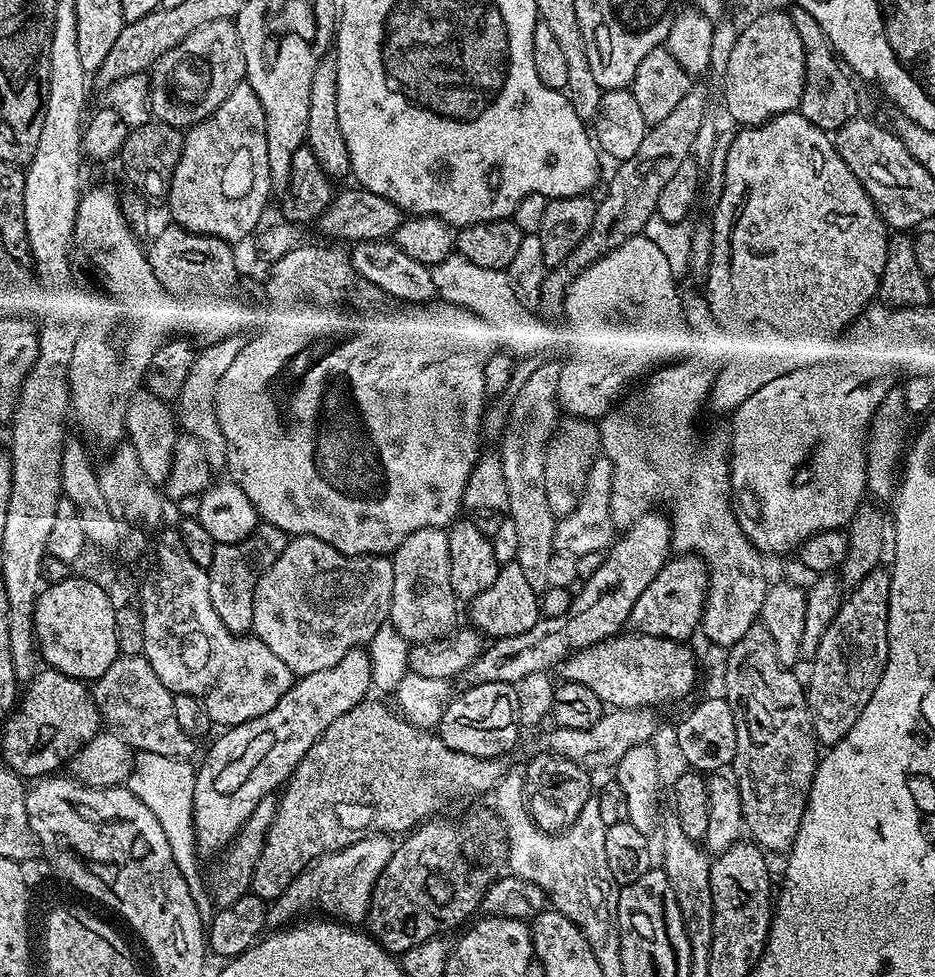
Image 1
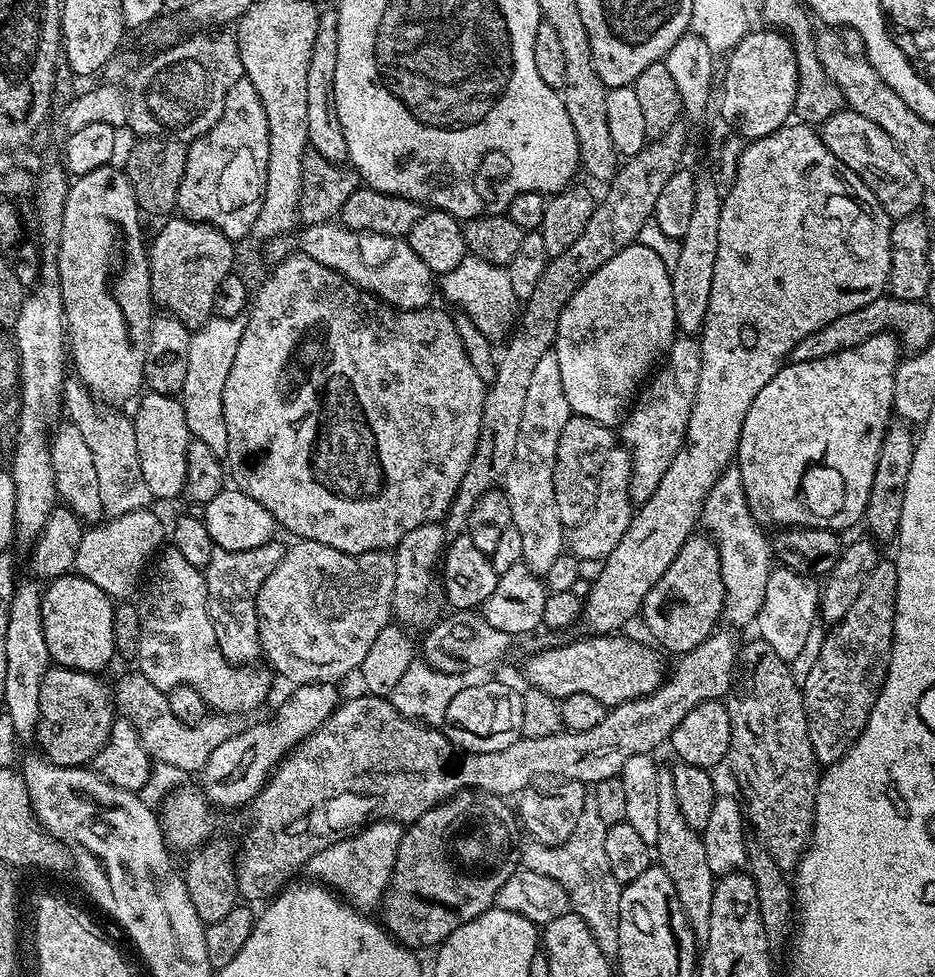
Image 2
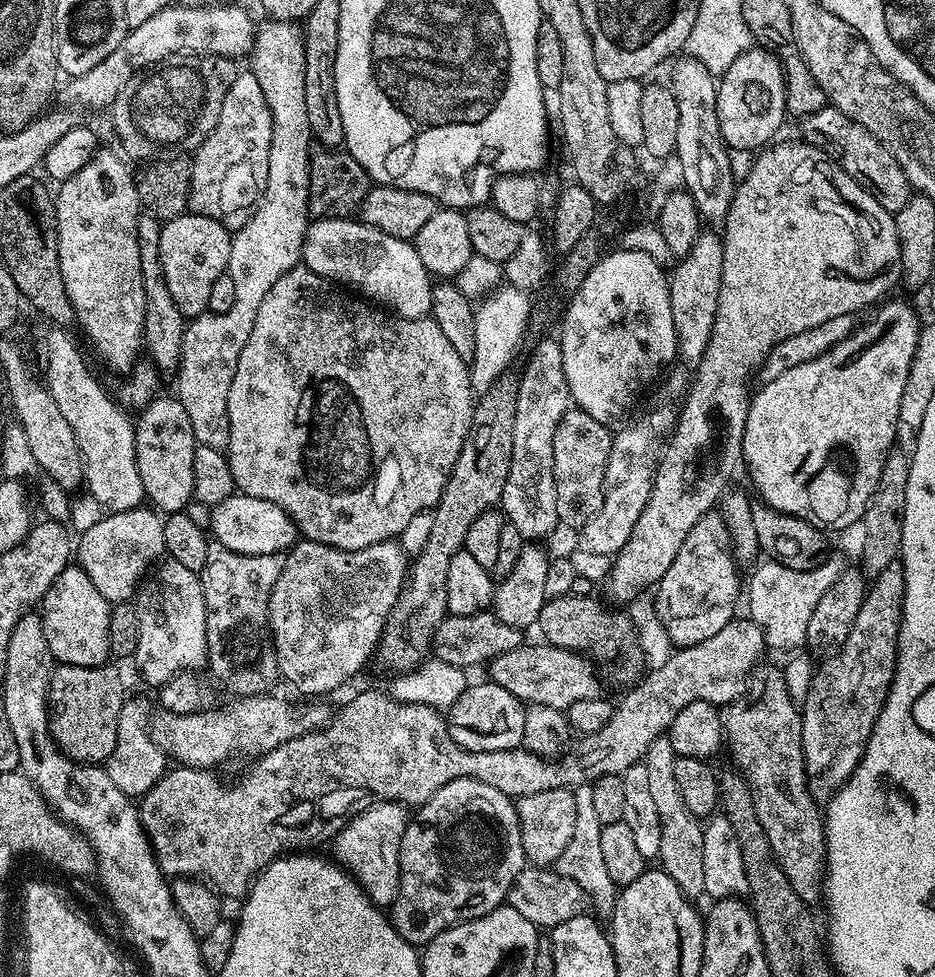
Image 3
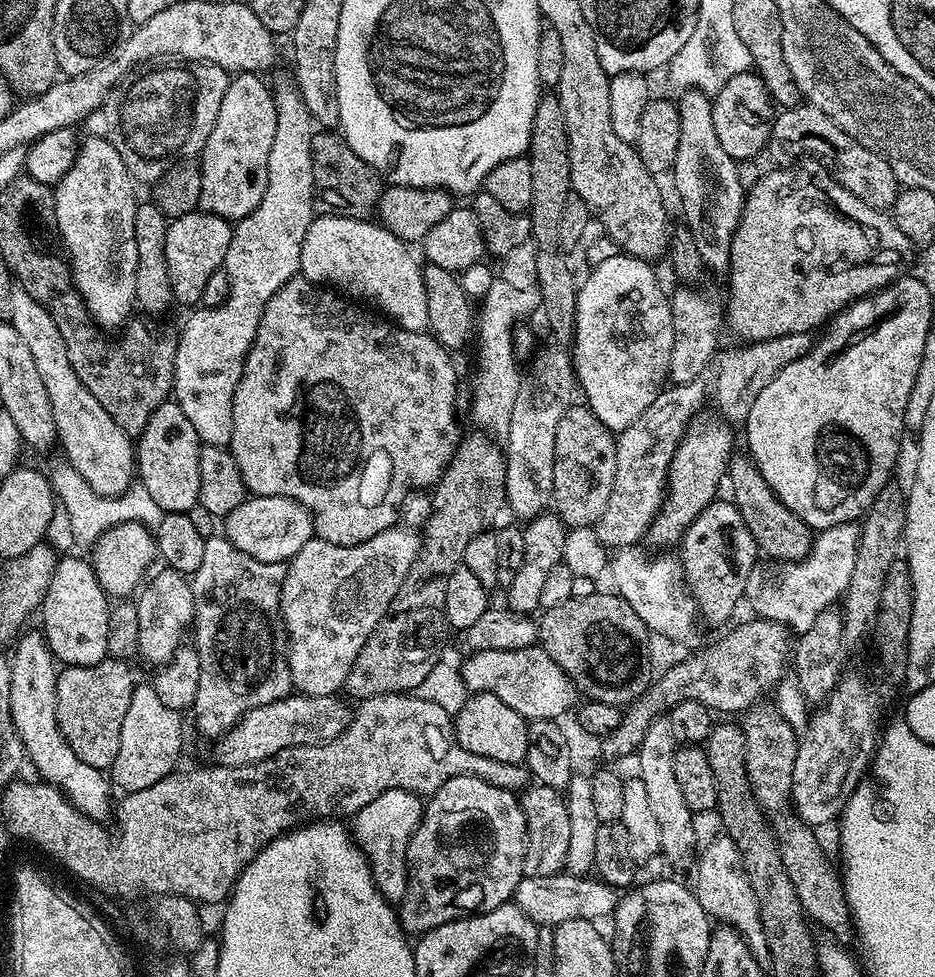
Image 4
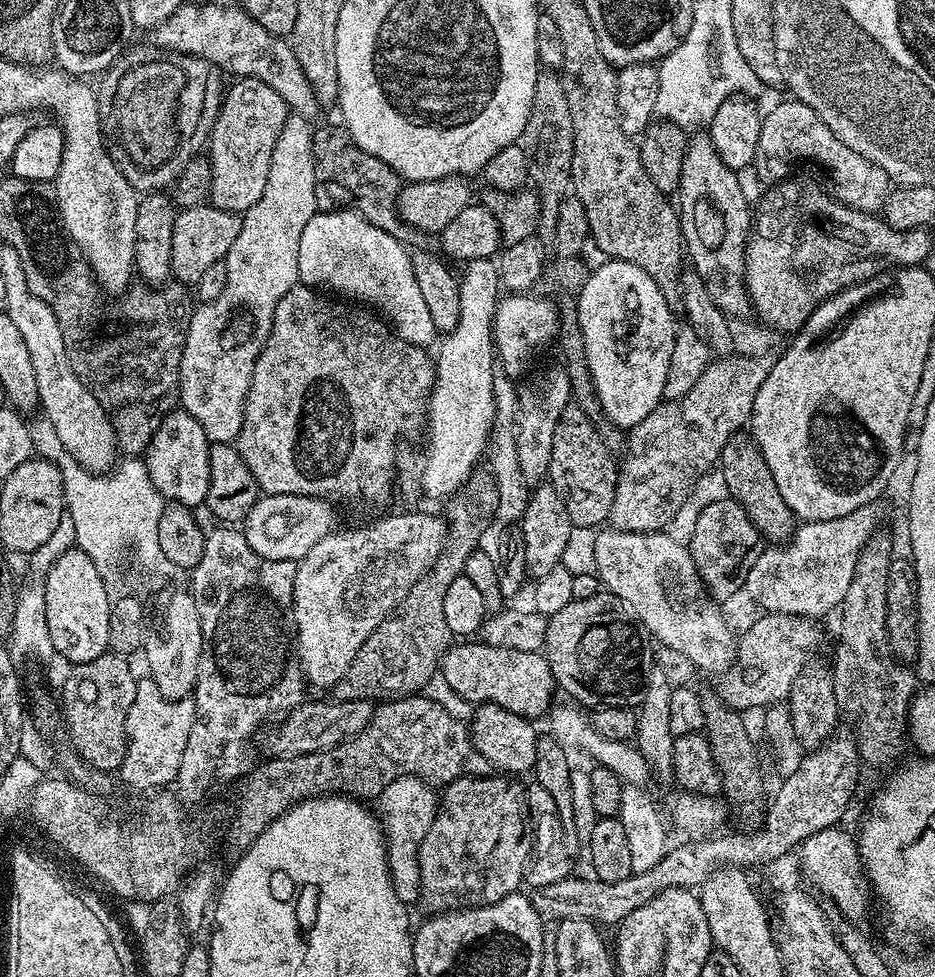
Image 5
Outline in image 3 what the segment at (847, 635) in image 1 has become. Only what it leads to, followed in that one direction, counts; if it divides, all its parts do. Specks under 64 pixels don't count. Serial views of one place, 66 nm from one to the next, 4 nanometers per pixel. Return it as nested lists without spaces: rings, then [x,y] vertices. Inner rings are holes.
[[[899,559],[890,562],[882,574],[878,574],[867,587],[864,601],[858,610],[858,618],[854,618],[854,626],[846,638],[846,642],[837,651],[827,657],[824,665],[819,665],[809,687],[809,694],[802,703],[800,721],[802,722],[802,750],[804,751],[804,769],[808,775],[808,789],[812,791],[812,796],[818,802],[827,802],[832,799],[840,787],[854,774],[854,770],[860,764],[860,758],[864,755],[870,734],[874,730],[874,722],[882,710],[882,706],[888,697],[888,691],[892,685],[892,679],[896,673],[896,655],[898,654],[898,634],[900,633],[900,623],[902,622],[902,606],[904,605],[904,591],[906,590],[906,578],[904,577],[904,567],[900,565]]]

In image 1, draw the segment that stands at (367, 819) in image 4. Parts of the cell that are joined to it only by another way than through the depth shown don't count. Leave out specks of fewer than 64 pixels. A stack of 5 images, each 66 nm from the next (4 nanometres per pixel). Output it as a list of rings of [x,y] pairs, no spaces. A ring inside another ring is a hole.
[[[373,834],[342,850],[318,858],[306,871],[298,874],[298,878],[294,878],[294,882],[287,890],[276,897],[274,904],[277,908],[271,909],[271,919],[288,922],[296,918],[291,916],[298,915],[303,908],[317,904],[324,911],[321,913],[339,918],[349,925],[356,926],[367,921],[372,891],[382,870],[386,870],[386,862],[390,862],[392,857],[394,844],[388,840],[391,839],[387,835]]]

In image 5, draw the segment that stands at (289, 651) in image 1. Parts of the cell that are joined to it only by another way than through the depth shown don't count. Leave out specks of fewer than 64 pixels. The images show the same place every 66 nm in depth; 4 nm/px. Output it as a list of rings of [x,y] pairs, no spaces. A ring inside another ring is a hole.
[[[402,510],[397,516],[384,516],[365,528],[348,528],[345,532],[333,530],[322,542],[317,542],[298,561],[292,595],[292,613],[296,619],[295,647],[305,681],[316,688],[330,690],[350,670],[350,662],[362,650],[362,642],[372,631],[400,607],[401,600],[412,589],[415,580],[427,573],[444,549],[448,526],[443,515]]]

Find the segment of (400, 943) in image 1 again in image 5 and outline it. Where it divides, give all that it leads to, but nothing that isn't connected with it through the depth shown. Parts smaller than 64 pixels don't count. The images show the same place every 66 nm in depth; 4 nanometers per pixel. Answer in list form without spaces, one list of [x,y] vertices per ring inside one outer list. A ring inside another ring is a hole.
[[[504,774],[459,776],[443,789],[434,822],[430,822],[430,830],[426,830],[418,850],[420,900],[429,913],[456,910],[467,904],[493,904],[521,887],[532,842],[526,788],[516,780],[519,779]]]

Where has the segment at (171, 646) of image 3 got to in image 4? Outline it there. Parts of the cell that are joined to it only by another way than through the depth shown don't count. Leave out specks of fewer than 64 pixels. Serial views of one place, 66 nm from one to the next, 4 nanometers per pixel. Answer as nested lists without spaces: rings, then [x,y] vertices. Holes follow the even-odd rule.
[[[163,570],[152,581],[139,589],[134,603],[138,610],[139,655],[145,656],[152,666],[167,664],[172,655],[182,646],[180,631],[193,623],[196,604],[192,600],[192,585],[179,572]]]

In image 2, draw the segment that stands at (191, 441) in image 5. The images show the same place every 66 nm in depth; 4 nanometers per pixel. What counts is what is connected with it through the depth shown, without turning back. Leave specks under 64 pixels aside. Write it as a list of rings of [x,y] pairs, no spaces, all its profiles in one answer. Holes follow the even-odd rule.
[[[145,391],[139,400],[132,425],[138,438],[138,462],[142,462],[142,478],[146,478],[146,486],[150,486],[150,494],[157,501],[172,500],[183,493],[186,482],[186,454],[190,437],[184,407],[177,397],[157,392]]]

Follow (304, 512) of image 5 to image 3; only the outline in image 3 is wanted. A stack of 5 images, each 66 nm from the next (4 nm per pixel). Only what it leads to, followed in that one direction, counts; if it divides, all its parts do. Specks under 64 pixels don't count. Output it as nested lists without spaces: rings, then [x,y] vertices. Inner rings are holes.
[[[234,494],[212,508],[210,532],[215,543],[226,546],[226,550],[251,556],[275,552],[287,553],[298,540],[296,523],[281,508],[274,506],[274,502],[266,502],[262,498],[243,494]]]

